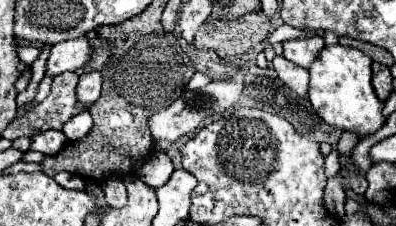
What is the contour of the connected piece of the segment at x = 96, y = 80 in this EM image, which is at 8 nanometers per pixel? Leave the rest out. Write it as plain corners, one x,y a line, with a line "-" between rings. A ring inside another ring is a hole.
88,72
80,76
80,84
78,84
78,98
82,100
82,104
90,106
100,98
100,90
102,90
102,72

